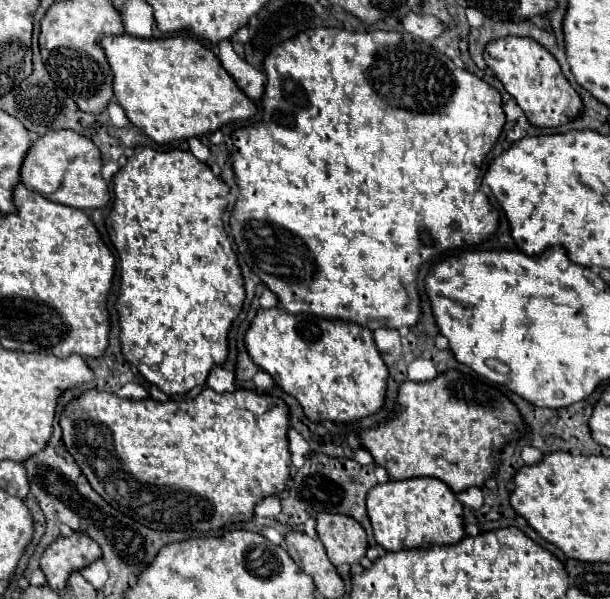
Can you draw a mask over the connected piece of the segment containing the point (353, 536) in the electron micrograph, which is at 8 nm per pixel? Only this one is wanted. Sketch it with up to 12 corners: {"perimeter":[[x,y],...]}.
{"perimeter":[[321,512],[317,534],[335,566],[367,554],[351,516]]}

